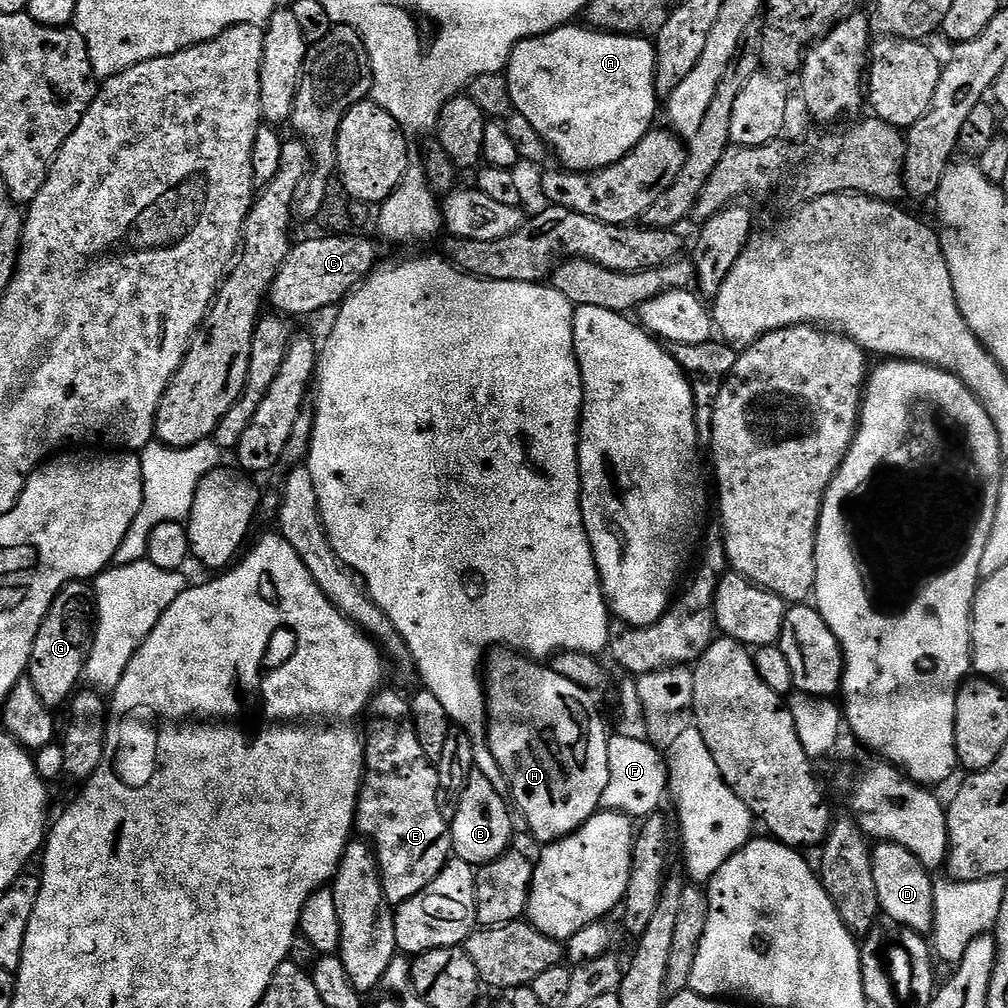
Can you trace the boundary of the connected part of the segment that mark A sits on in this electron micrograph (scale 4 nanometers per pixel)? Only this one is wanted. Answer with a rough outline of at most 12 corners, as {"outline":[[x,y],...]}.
{"outline":[[587,26],[519,40],[513,109],[561,165],[618,162],[658,116],[656,50]]}

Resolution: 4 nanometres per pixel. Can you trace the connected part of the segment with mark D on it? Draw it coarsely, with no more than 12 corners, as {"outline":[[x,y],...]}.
{"outline":[[871,849],[879,911],[901,929],[932,927],[934,883],[910,850]]}

